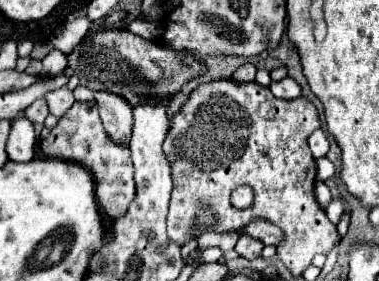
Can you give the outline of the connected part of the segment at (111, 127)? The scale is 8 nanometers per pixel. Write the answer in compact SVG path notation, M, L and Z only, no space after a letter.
M95 94L95 102L109 138L113 138L119 146L129 146L133 126L131 106L115 94Z

